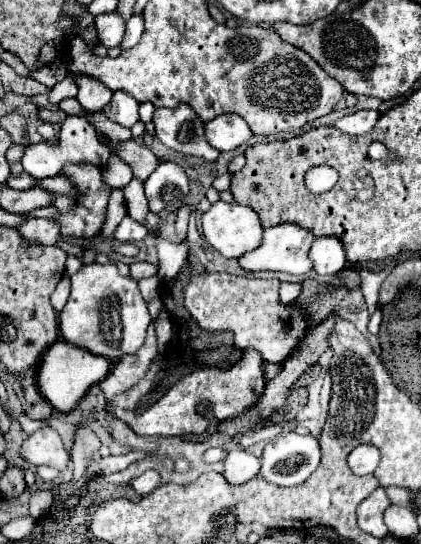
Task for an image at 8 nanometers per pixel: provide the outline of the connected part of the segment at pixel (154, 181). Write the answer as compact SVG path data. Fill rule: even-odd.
M161 162L145 180L145 196L153 214L159 214L165 208L173 212L189 196L189 176L179 164Z

